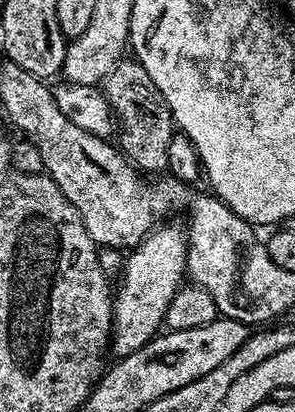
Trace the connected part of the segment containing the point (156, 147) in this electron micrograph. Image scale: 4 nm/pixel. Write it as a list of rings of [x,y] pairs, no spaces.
[[[121,60],[104,79],[102,91],[112,108],[118,130],[121,130],[120,142],[118,141],[120,153],[136,167],[137,171],[149,170],[152,173],[149,175],[152,176],[167,171],[166,152],[170,148],[174,123],[162,92],[154,88],[154,80],[150,80],[150,76],[142,73],[139,62]]]

